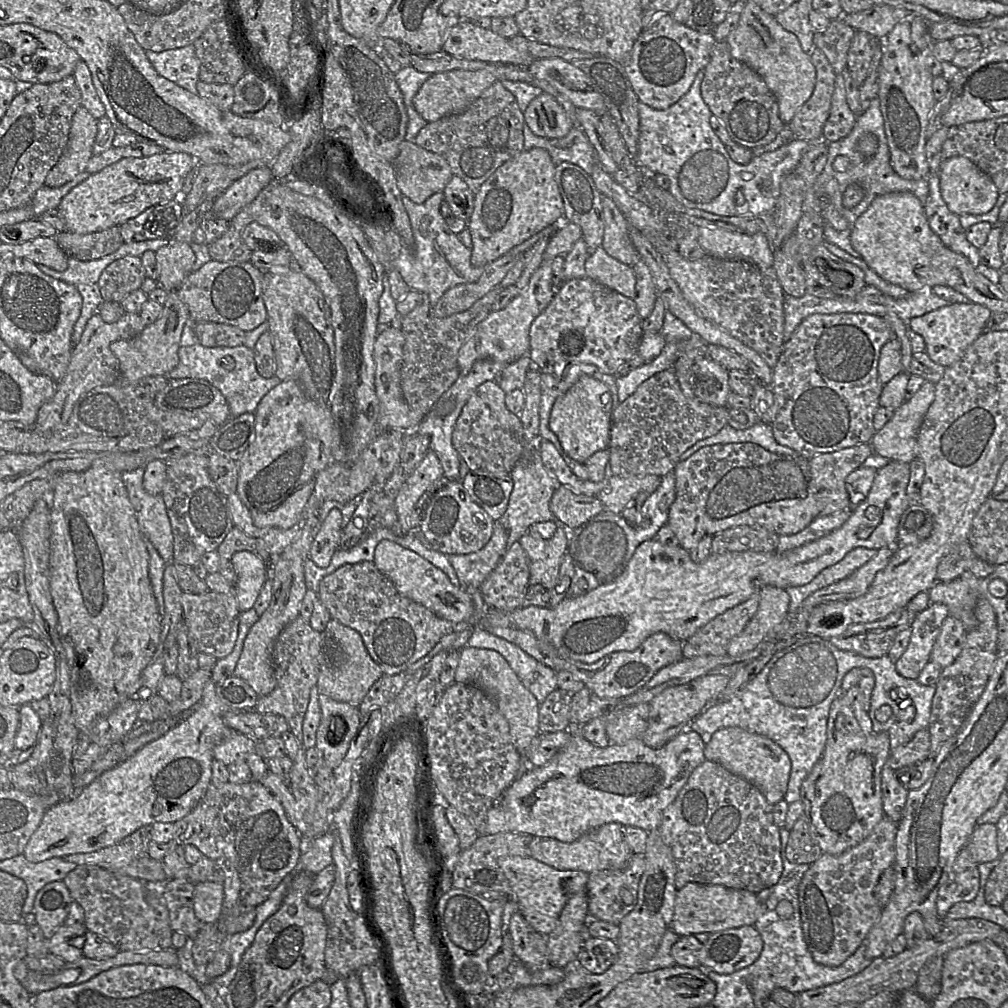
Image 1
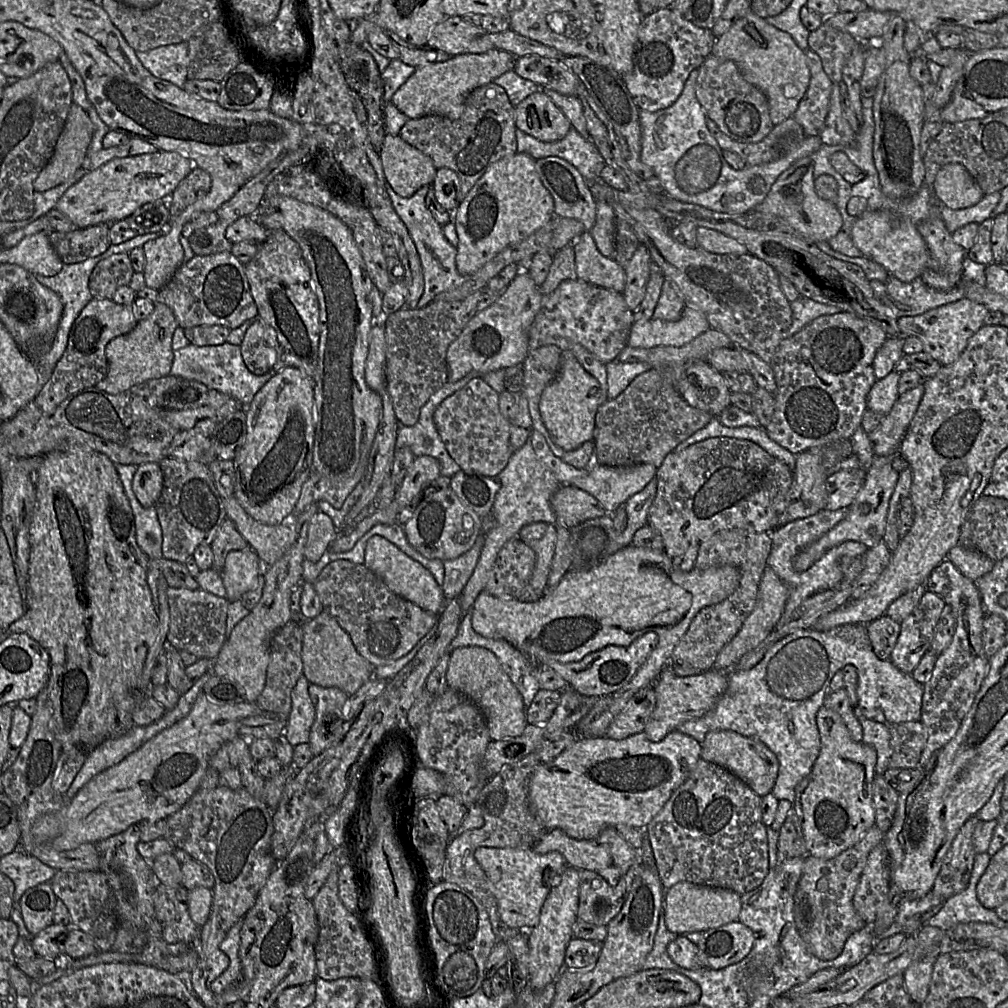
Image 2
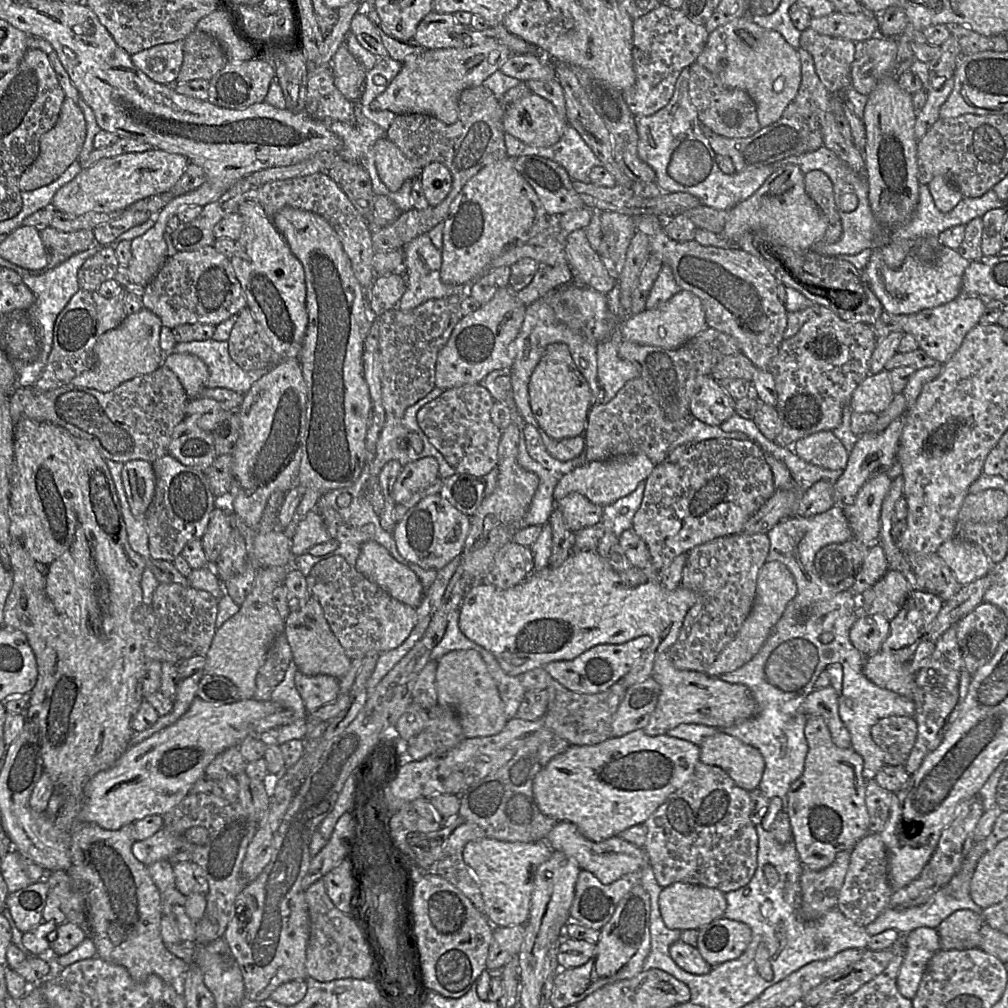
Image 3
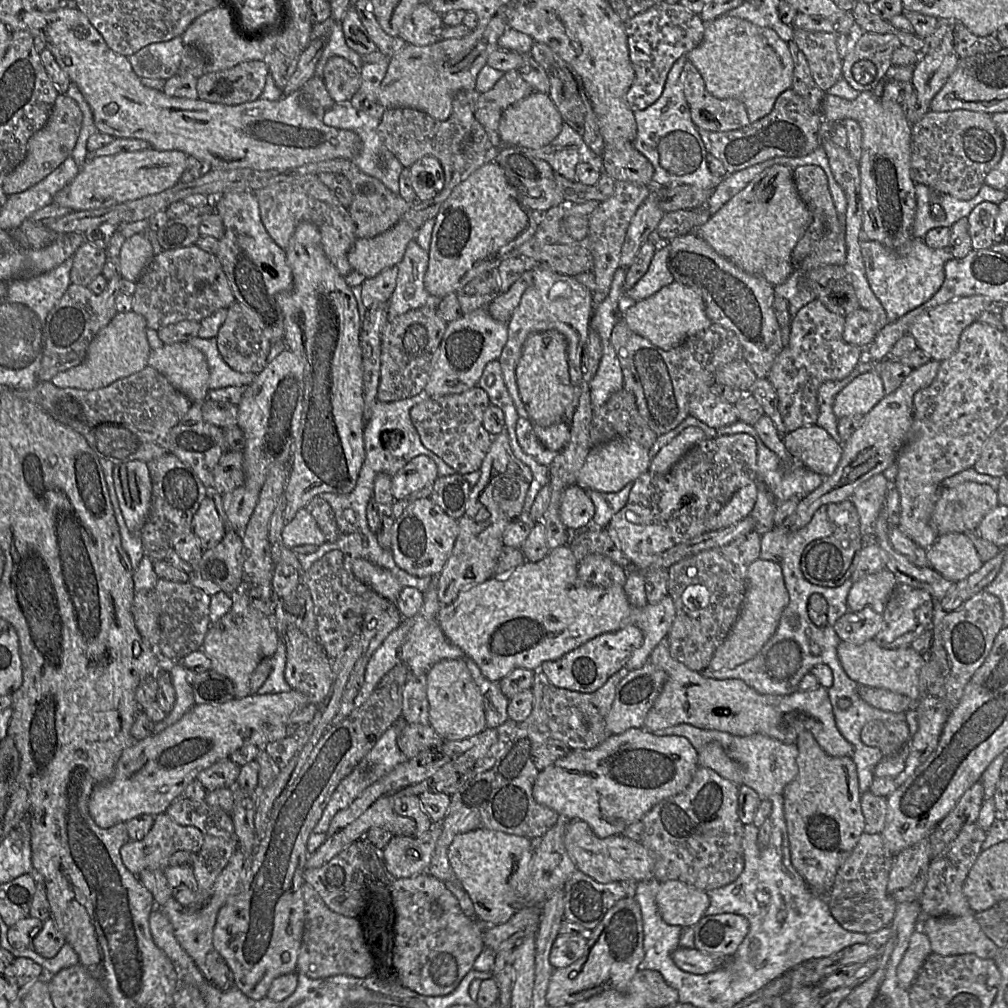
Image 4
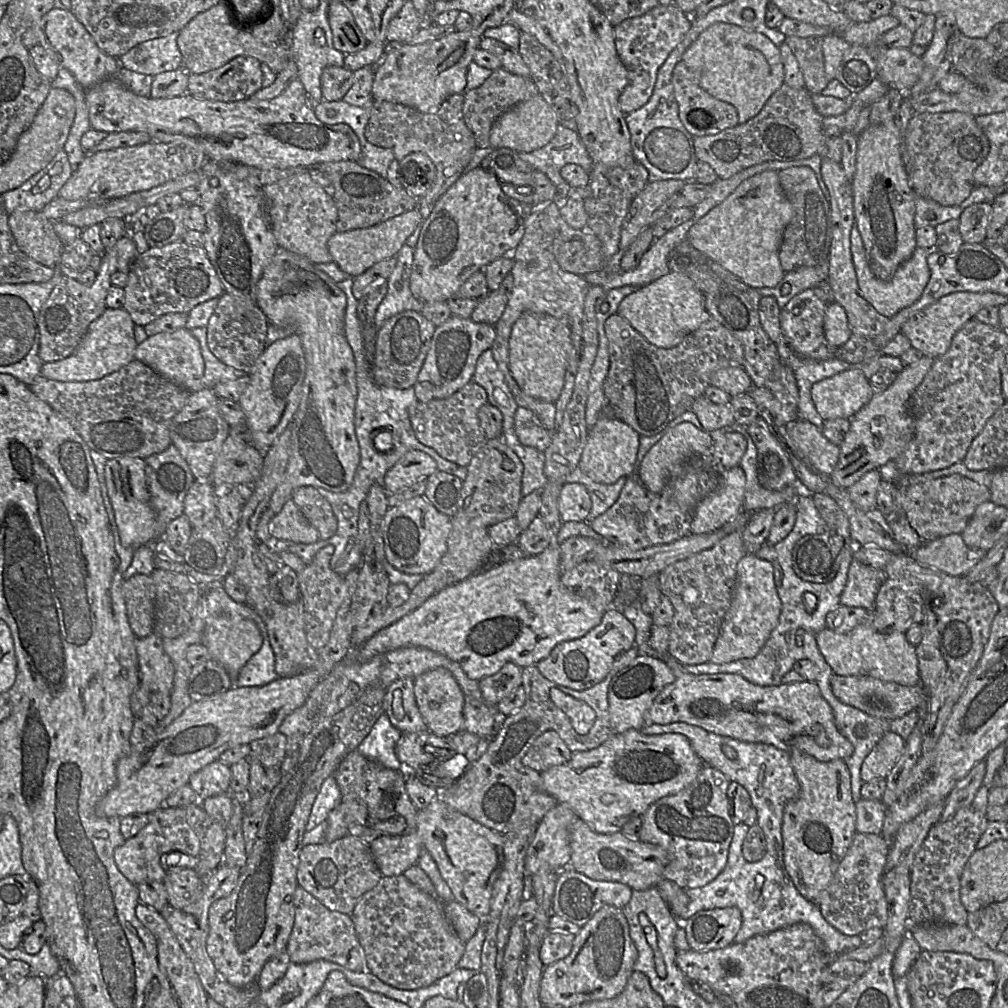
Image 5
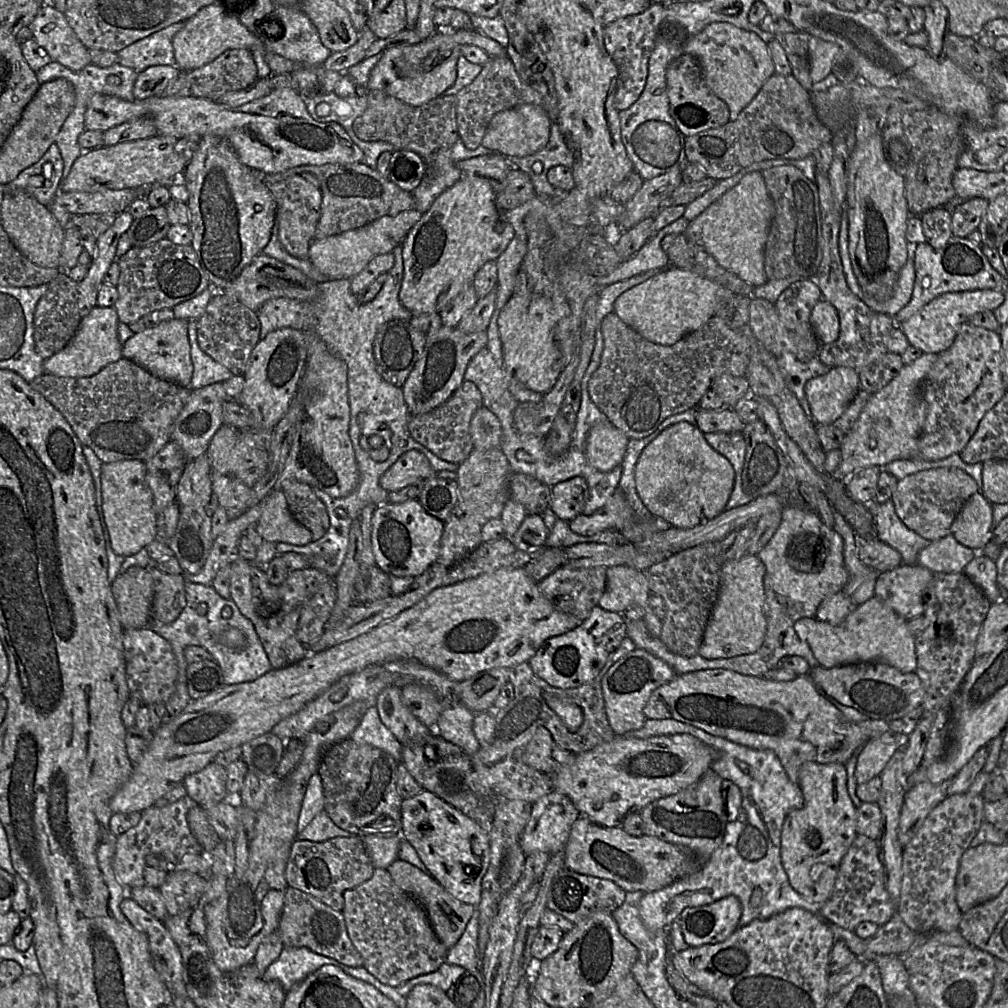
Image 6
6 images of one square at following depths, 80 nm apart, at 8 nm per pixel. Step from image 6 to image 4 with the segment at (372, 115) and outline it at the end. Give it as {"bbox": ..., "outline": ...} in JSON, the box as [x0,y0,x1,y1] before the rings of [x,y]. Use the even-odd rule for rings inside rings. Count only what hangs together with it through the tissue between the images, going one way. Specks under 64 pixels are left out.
{"bbox":[378,90,499,230],"outline":[[[460,90],[453,98],[452,112],[447,120],[438,120],[429,114],[407,107],[386,108],[378,125],[378,134],[383,145],[392,152],[403,167],[409,168],[425,156],[432,156],[441,163],[445,183],[443,191],[430,200],[418,200],[401,217],[419,230],[427,221],[434,220],[441,205],[453,189],[486,163],[494,162],[499,148],[494,147],[481,123],[474,116],[475,104],[480,92]]]}

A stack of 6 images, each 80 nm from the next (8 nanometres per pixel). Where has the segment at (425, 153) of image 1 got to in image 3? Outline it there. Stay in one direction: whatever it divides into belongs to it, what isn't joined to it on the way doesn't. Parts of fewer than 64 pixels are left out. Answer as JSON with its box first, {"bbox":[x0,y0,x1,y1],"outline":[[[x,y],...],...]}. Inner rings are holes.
{"bbox":[373,136,422,192],"outline":[[[385,136],[375,143],[373,153],[377,172],[392,192],[398,191],[407,180],[420,176],[422,167],[416,166]]]}

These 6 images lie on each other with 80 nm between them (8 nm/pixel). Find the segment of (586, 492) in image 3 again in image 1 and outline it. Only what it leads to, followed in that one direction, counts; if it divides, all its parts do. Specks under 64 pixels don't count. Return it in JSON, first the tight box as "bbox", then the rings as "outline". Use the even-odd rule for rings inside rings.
{"bbox":[596,474,662,514],"outline":[[[610,474],[601,483],[606,484],[596,497],[606,510],[620,514],[634,499],[635,508],[642,510],[644,502],[659,487],[662,477],[647,474],[644,476],[621,477]]]}

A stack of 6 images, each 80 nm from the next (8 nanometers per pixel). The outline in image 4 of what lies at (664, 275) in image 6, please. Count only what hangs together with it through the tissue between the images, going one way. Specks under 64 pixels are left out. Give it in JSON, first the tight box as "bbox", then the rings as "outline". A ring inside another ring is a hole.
{"bbox":[622,281,712,351],"outline":[[[677,281],[663,287],[652,296],[631,304],[622,313],[622,319],[633,332],[665,351],[678,347],[686,338],[712,324],[705,313],[701,296]]]}

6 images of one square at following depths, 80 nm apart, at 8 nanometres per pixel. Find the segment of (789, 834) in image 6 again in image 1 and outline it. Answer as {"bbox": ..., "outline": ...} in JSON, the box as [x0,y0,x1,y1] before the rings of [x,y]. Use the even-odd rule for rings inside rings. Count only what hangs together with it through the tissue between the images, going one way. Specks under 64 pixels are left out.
{"bbox":[800,695,891,855],"outline":[[[840,695],[831,705],[827,722],[827,742],[822,757],[804,780],[800,801],[804,813],[816,832],[818,844],[825,854],[840,855],[867,838],[884,818],[882,801],[882,771],[891,755],[887,732],[864,732],[851,706],[841,703]]]}

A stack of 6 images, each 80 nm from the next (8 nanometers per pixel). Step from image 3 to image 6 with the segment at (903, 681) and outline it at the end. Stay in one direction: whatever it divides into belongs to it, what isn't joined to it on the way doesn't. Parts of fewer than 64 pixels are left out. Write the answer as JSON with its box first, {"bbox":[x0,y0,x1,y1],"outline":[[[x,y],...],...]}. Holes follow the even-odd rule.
{"bbox":[794,596,917,673],"outline":[[[875,596],[857,605],[838,625],[812,617],[797,620],[794,629],[799,638],[809,645],[819,664],[825,668],[862,662],[886,663],[904,673],[915,672],[917,668],[915,637],[906,620]]]}

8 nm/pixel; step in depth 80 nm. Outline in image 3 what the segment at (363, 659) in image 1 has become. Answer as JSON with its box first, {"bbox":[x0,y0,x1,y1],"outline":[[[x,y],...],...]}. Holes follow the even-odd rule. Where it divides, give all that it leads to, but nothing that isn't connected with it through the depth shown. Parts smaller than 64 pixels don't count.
{"bbox":[283,566,353,679],"outline":[[[293,566],[283,586],[288,590],[287,600],[298,598],[300,605],[299,610],[290,611],[285,618],[283,631],[291,647],[296,667],[308,676],[329,675],[336,679],[342,678],[350,670],[353,660],[332,632],[320,603],[308,589],[306,576],[296,566]]]}

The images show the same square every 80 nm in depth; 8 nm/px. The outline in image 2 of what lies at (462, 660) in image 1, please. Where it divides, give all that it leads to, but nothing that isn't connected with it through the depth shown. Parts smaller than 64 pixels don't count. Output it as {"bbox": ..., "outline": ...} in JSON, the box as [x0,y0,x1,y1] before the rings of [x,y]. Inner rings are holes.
{"bbox":[446,647,526,741],"outline":[[[460,647],[450,653],[446,671],[447,687],[472,701],[482,712],[492,741],[520,736],[526,725],[523,698],[504,672],[496,655],[482,647]]]}

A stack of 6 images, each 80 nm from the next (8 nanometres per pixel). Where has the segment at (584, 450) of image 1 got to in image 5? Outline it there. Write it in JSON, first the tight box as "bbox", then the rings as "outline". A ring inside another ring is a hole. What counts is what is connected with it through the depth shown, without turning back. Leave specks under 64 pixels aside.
{"bbox":[509,313,575,403],"outline":[[[525,313],[514,323],[509,338],[511,374],[525,394],[555,403],[564,386],[572,349],[575,347],[571,330],[565,320],[547,314]]]}

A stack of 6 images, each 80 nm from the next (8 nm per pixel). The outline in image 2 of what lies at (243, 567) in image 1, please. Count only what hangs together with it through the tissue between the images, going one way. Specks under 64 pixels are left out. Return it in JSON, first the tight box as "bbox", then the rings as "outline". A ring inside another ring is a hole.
{"bbox":[220,546,263,602],"outline":[[[250,546],[230,551],[220,572],[227,591],[226,598],[230,602],[240,601],[244,593],[256,587],[262,568],[263,563]]]}

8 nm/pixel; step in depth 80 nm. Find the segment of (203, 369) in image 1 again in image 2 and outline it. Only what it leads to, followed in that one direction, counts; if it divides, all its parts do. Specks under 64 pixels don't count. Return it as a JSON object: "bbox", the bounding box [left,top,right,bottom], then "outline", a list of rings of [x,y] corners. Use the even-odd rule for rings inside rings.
{"bbox":[171,343,276,407],"outline":[[[224,343],[215,346],[197,346],[190,344],[174,351],[171,375],[183,380],[194,380],[229,395],[239,401],[243,407],[251,403],[256,393],[276,374],[274,369],[264,375],[255,375],[246,367],[239,345]]]}

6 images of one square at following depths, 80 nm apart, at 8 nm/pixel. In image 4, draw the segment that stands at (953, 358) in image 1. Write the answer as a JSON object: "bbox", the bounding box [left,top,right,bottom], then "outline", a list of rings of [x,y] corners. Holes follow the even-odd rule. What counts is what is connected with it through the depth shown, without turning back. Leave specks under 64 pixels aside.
{"bbox":[843,295,998,362],"outline":[[[982,295],[963,296],[950,300],[917,316],[911,324],[908,334],[915,339],[918,348],[931,359],[942,362],[956,351],[963,330],[976,321],[981,312],[992,304],[998,303]],[[859,308],[845,318],[843,340],[848,344],[867,348],[883,329],[873,323],[869,312]]]}

